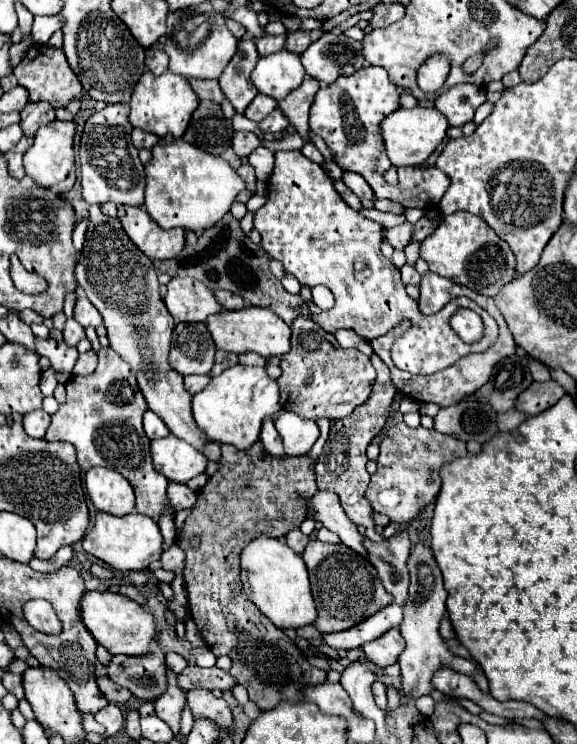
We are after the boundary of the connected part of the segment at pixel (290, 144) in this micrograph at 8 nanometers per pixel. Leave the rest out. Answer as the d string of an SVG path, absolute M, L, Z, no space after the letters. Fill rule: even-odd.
M294 133L294 135L286 135L286 137L282 137L280 141L274 141L274 143L264 141L264 145L270 151L301 150L304 147L304 139L298 137L298 133Z

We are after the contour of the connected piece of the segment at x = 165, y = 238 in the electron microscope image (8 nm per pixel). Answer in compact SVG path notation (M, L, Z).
M118 207L118 219L132 243L150 259L172 259L184 247L184 229L164 231L140 207Z

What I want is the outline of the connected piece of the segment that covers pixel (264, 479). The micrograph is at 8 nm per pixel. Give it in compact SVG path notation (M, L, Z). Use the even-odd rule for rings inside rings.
M260 441L244 451L238 451L232 445L222 445L220 469L198 491L196 507L192 515L184 521L182 533L178 537L178 545L186 553L186 565L184 565L182 577L188 589L190 617L194 619L208 649L216 657L228 655L232 659L230 673L236 677L238 685L246 687L250 701L254 701L260 707L260 711L270 711L282 701L288 701L288 703L304 701L304 689L324 683L326 671L312 667L302 655L302 651L294 645L294 641L284 631L274 627L256 609L256 605L246 599L242 581L240 581L240 551L246 547L248 541L256 539L262 533L266 533L268 537L284 537L290 529L300 527L300 523L306 519L308 501L316 491L318 489L314 481L314 471L310 469L308 457L284 457L276 461L274 457L268 457L268 453L264 453L264 447L260 445ZM192 535L200 537L198 549L192 549L186 543L188 537Z

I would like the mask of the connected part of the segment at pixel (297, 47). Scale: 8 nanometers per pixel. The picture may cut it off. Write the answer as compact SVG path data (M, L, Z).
M314 29L314 31L294 31L294 33L288 33L286 49L288 49L288 51L296 51L296 53L304 53L306 47L308 47L310 43L314 43L320 35L324 35L322 29Z

